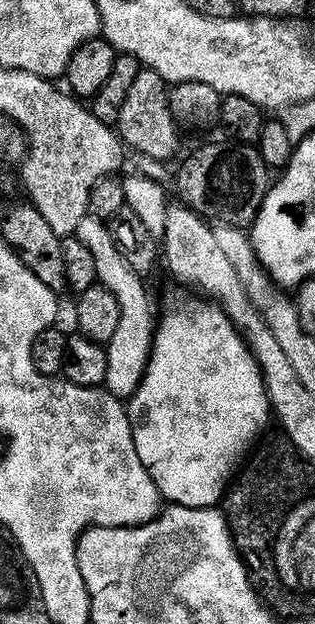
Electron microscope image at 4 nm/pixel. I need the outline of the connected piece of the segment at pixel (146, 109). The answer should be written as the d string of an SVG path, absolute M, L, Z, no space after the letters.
M143 69L140 73L136 73L136 81L132 81L132 90L128 93L124 106L120 108L120 117L116 124L118 138L129 150L131 147L132 150L139 151L139 156L170 161L174 155L174 150L178 147L178 131L180 132L179 124L170 111L170 93L166 79L160 77L160 73L149 69Z

